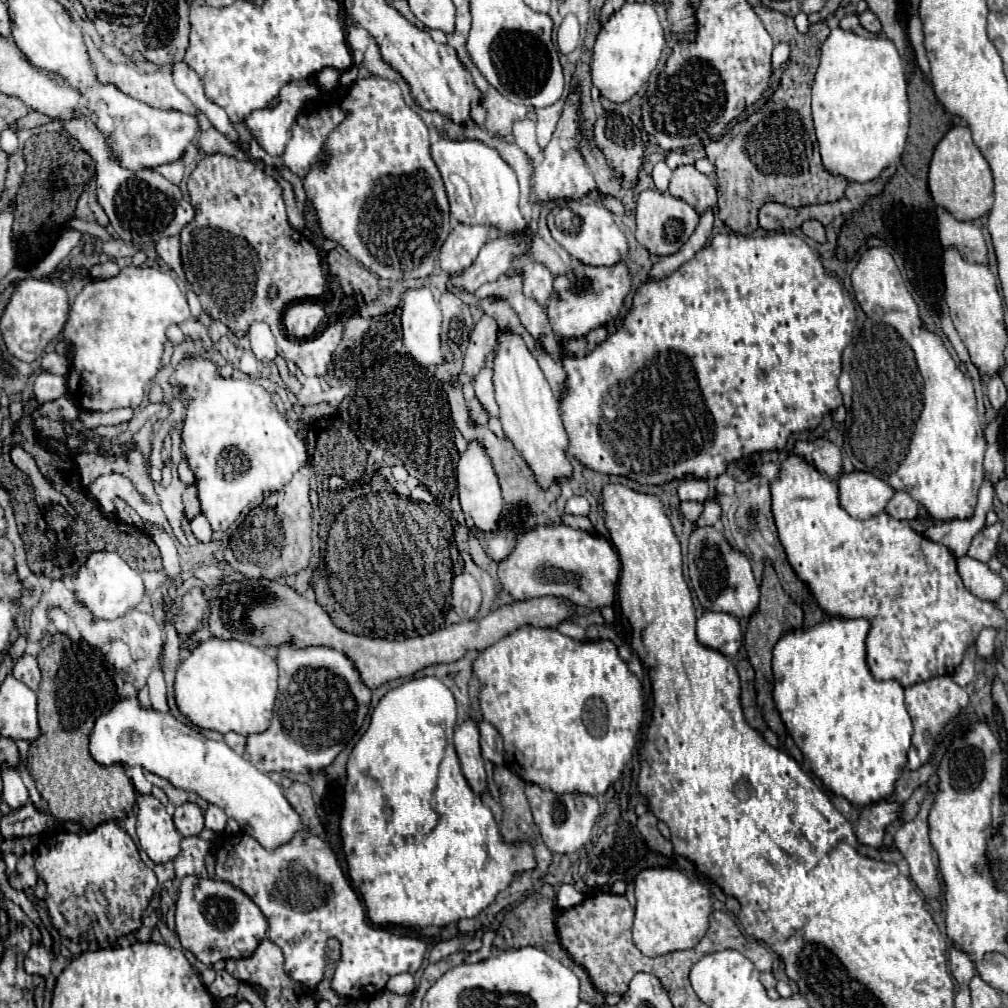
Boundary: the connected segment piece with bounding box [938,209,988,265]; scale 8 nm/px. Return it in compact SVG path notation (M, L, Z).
M946 209L938 211L938 237L944 247L958 247L960 255L970 263L988 263L982 231L974 223L954 219Z

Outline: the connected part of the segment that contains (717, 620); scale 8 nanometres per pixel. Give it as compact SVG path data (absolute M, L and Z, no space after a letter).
M704 611L704 615L698 619L698 631L696 633L698 633L698 641L702 645L720 651L726 657L736 655L740 645L742 645L740 623L730 613Z

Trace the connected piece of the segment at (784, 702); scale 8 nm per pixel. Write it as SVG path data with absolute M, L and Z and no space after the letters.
M832 617L822 623L816 623L810 629L790 629L786 631L780 641L774 645L774 659L772 659L772 671L774 671L774 703L780 711L780 717L792 735L794 743L800 747L800 751L812 765L812 773L832 791L834 795L846 797L852 805L864 807L870 803L876 803L880 799L886 799L894 791L894 783L900 777L904 765L906 765L906 753L911 746L912 721L904 707L904 689L898 681L876 681L868 669L866 663L866 637L870 631L868 619L844 619L844 617Z

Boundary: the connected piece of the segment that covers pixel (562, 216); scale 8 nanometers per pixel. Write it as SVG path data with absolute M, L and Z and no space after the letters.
M562 201L548 215L548 227L552 237L578 261L586 265L614 265L626 251L628 243L622 229L616 223L616 217L596 201Z

